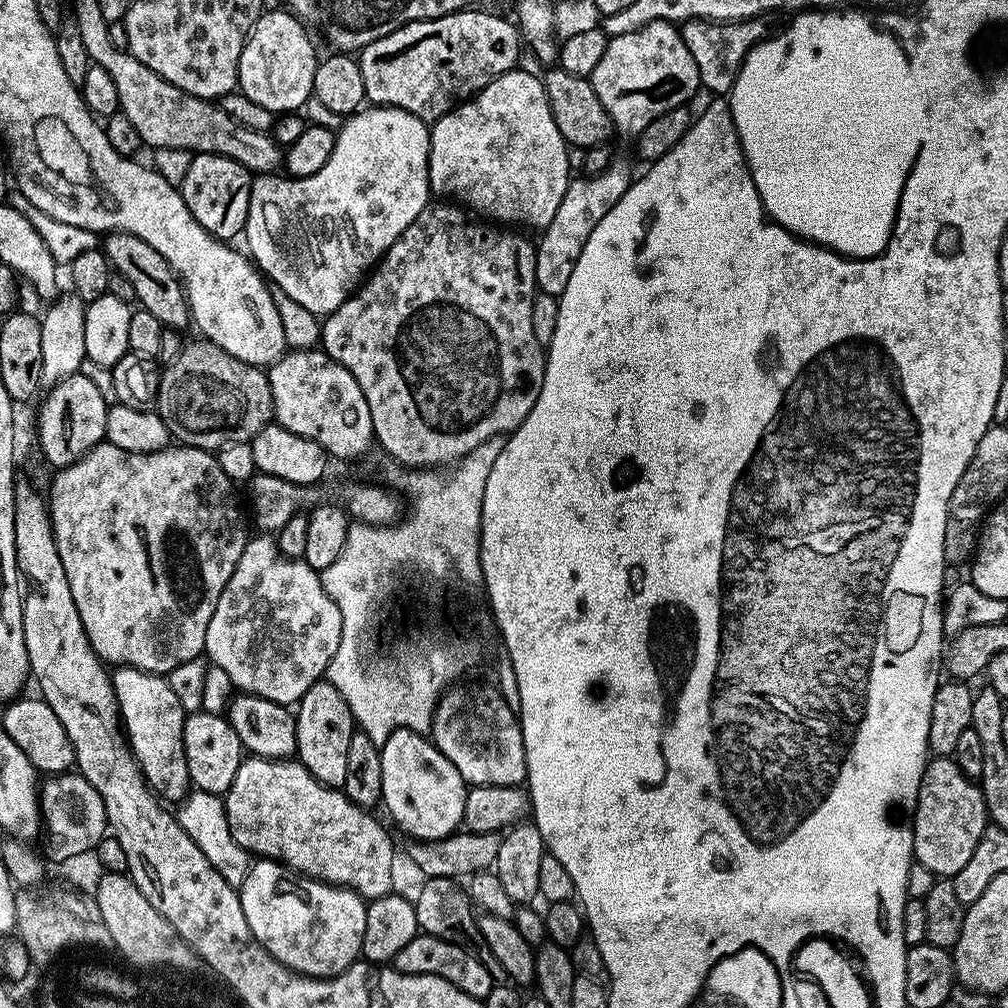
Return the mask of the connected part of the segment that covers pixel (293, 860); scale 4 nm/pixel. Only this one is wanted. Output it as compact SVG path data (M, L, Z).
M253 755L241 759L238 774L234 774L234 782L230 782L222 799L230 834L234 834L234 838L249 854L278 860L301 876L311 876L313 880L346 887L368 902L392 892L390 862L394 845L387 830L371 816L371 811L353 804L340 788L319 784L299 759L263 760Z

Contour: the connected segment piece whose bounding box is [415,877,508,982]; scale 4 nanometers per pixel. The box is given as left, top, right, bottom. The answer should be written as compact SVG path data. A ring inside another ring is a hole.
M450 877L427 878L422 894L415 903L420 932L426 936L442 938L454 946L466 949L470 954L474 954L474 958L478 958L478 962L482 962L482 966L486 966L486 970L490 970L493 981L507 981L508 975L506 970L502 970L502 962L498 962L498 958L490 954L490 946L486 946L482 938L479 919L475 915L472 917L474 905L467 891L458 885L460 884Z

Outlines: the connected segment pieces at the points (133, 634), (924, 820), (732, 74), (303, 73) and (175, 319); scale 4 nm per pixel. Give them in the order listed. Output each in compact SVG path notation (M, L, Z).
M107 442L95 444L78 462L59 469L52 480L52 497L46 500L52 517L52 533L58 546L58 558L62 558L62 570L66 570L66 582L70 582L70 594L74 594L74 606L82 618L82 626L92 643L96 655L108 666L137 668L143 672L169 674L183 663L197 659L204 652L206 626L218 606L218 598L242 558L242 550L248 544L250 531L244 525L240 504L236 501L234 481L222 474L222 466L207 448L169 446L157 452L127 452Z
M938 756L924 766L916 813L912 816L912 855L915 863L926 866L937 878L951 878L966 866L978 838L988 829L988 807L983 787L969 780L955 759Z
M760 18L737 20L735 22L717 22L715 20L685 20L682 35L686 42L686 50L690 50L690 58L698 66L701 85L712 94L728 94L735 86L737 74L748 56L753 44L768 39L770 29Z
M265 11L252 28L240 59L239 91L250 102L266 106L274 114L292 114L303 109L312 96L314 74L318 63L316 48L291 11Z
M110 232L103 237L102 251L111 267L119 275L129 279L130 286L134 286L136 300L143 311L154 314L154 318L158 318L158 322L162 322L168 330L184 330L190 324L190 309L184 285L180 283L180 277L173 272L166 258L162 258L158 250L154 250L154 246L142 242L142 238L134 234Z

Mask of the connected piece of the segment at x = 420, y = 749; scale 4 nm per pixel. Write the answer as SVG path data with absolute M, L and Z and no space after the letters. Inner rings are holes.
M399 728L388 735L379 745L380 765L382 766L382 794L380 800L392 820L413 841L446 839L463 825L466 810L466 794L469 785L464 783L462 774L436 748L427 735Z

